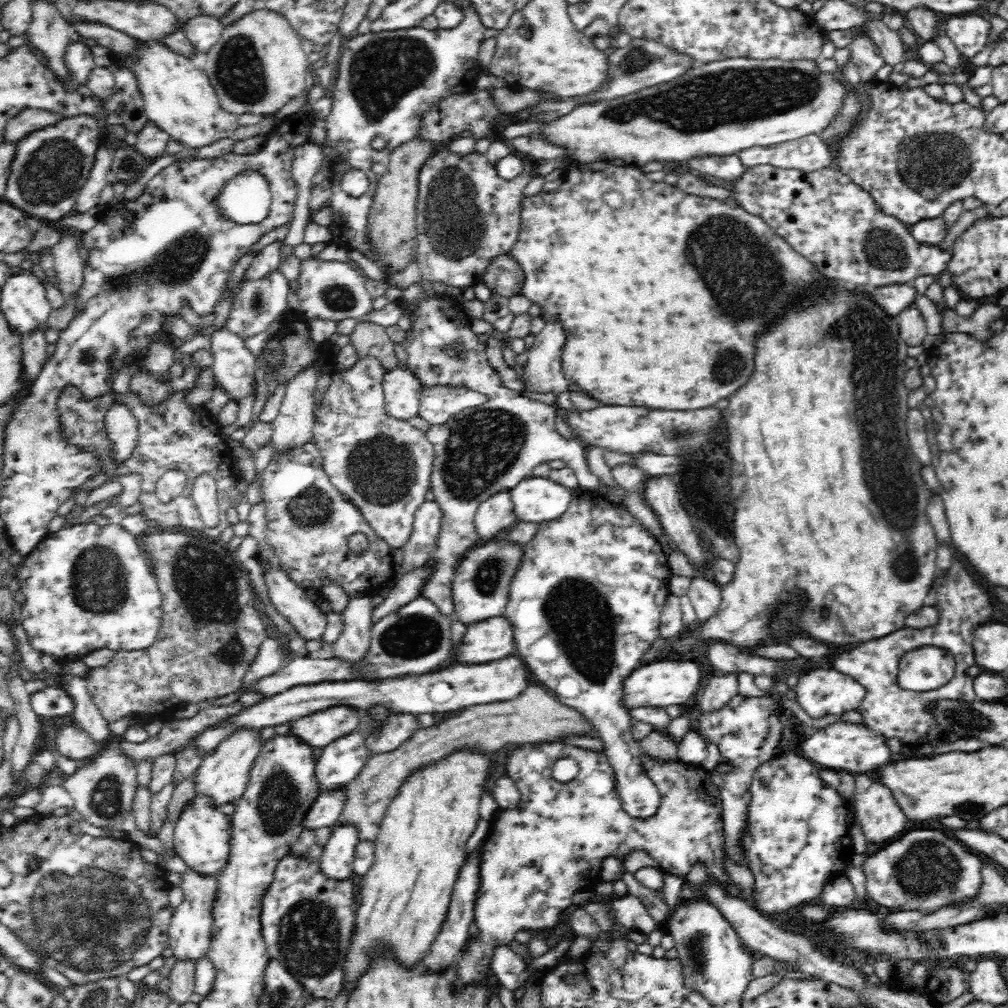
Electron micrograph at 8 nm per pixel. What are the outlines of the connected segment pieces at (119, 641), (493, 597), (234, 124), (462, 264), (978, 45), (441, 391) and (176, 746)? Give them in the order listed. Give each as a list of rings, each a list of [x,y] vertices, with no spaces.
[[[117,519],[108,521],[108,526],[98,526],[98,520],[95,520],[91,523],[78,523],[71,527],[62,527],[56,532],[48,532],[47,536],[35,546],[35,550],[26,555],[24,562],[17,567],[16,577],[22,596],[26,596],[26,602],[21,606],[22,624],[24,624],[32,648],[61,661],[75,662],[88,652],[101,648],[115,651],[139,651],[151,647],[156,642],[161,625],[164,623],[162,594],[158,589],[158,580],[155,578],[151,566],[152,560],[148,552],[142,550],[142,546],[138,544],[136,538],[137,535],[132,535],[128,530],[122,528]]]
[[[506,537],[502,540],[487,540],[478,544],[464,555],[455,569],[452,593],[455,604],[455,618],[465,626],[501,616],[511,595],[511,583],[527,559],[524,544]]]
[[[146,42],[137,52],[135,59],[120,60],[135,74],[138,87],[144,100],[144,111],[148,119],[164,130],[172,140],[180,142],[187,150],[200,149],[212,145],[220,139],[230,138],[238,128],[238,116],[225,112],[219,104],[218,96],[211,86],[210,80],[203,70],[198,70],[192,63],[192,58],[170,51],[159,42]]]
[[[441,147],[419,172],[419,199],[417,227],[417,263],[425,283],[443,282],[462,290],[483,282],[490,263],[497,256],[507,254],[520,232],[520,198],[530,179],[529,172],[522,172],[506,180],[498,175],[496,165],[488,163],[482,153],[460,155]]]
[[[960,14],[945,18],[945,31],[963,57],[976,56],[990,42],[992,25],[980,14]]]
[[[434,386],[421,392],[419,416],[431,426],[440,426],[468,407],[480,407],[486,395],[468,387]]]
[[[240,700],[228,704],[228,706],[214,706],[200,708],[195,716],[184,720],[168,720],[155,737],[148,737],[144,742],[133,743],[123,741],[123,748],[127,755],[136,762],[144,758],[156,758],[160,754],[168,752],[180,752],[185,748],[193,746],[194,739],[208,730],[215,727],[230,717],[235,717],[244,710]]]

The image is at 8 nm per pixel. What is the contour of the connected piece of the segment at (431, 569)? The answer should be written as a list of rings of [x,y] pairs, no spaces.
[[[428,560],[423,566],[413,569],[391,588],[389,596],[377,607],[373,607],[372,618],[374,625],[388,614],[398,610],[400,606],[408,605],[412,600],[422,596],[426,584],[432,580],[436,572],[436,561]]]

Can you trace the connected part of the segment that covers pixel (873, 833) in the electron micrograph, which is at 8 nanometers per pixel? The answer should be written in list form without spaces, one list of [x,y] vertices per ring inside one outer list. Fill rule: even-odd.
[[[868,773],[854,777],[852,800],[867,844],[883,844],[884,847],[904,834],[909,821],[886,787],[872,784]]]

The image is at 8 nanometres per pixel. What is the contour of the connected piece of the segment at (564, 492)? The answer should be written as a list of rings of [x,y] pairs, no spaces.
[[[534,476],[521,480],[510,491],[517,519],[538,523],[562,516],[575,494],[559,481]]]

